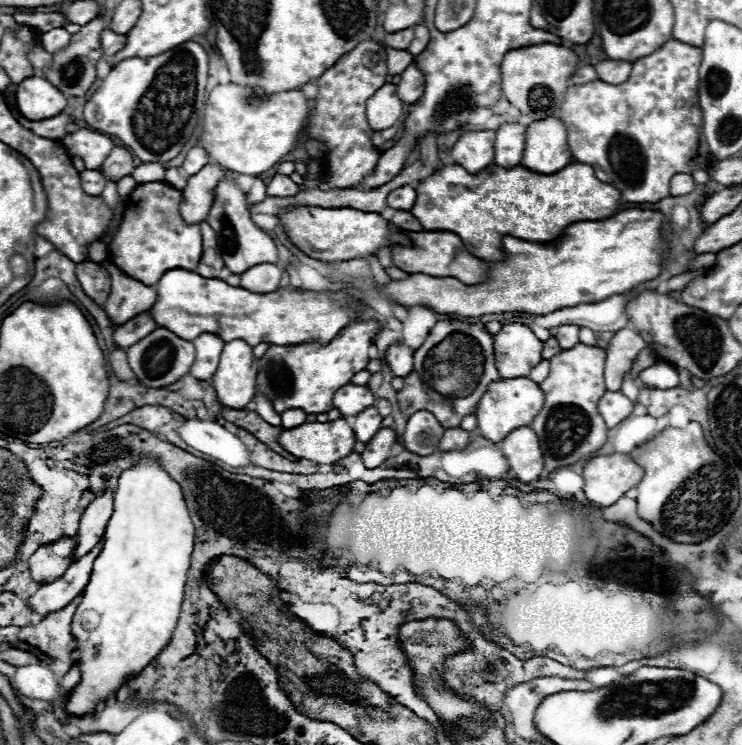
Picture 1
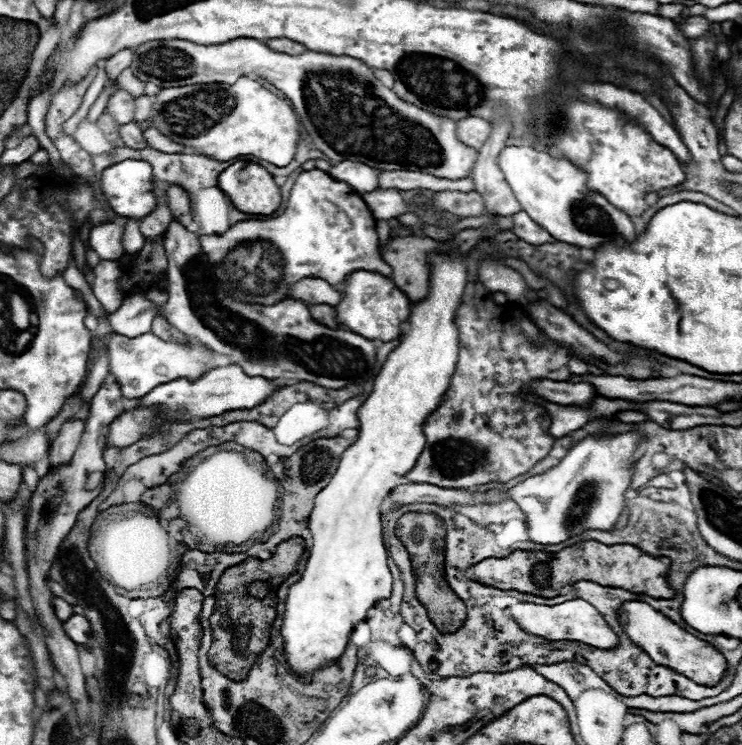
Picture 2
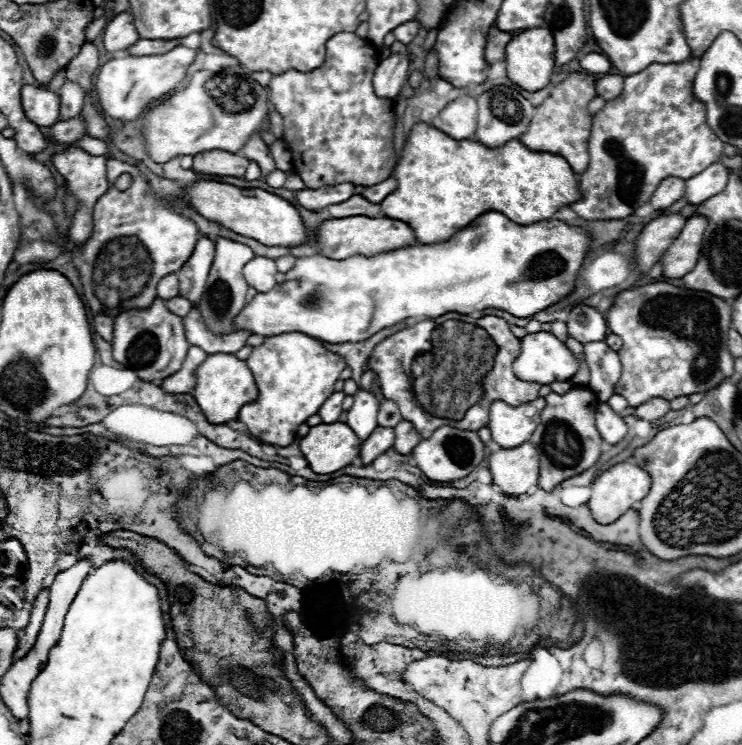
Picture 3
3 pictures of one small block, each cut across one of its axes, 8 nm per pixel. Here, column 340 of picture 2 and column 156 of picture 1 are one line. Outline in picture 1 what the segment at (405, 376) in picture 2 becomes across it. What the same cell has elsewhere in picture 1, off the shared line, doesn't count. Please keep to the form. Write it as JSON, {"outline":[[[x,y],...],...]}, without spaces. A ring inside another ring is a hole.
{"outline":[[[140,458],[136,466],[120,474],[118,488],[114,492],[114,514],[104,532],[104,548],[94,560],[90,582],[86,584],[82,592],[82,602],[74,612],[72,634],[80,650],[78,666],[82,670],[82,680],[70,692],[66,704],[68,714],[92,714],[100,702],[114,694],[126,680],[134,678],[168,644],[172,630],[178,624],[192,550],[194,526],[180,484],[160,466],[158,458]]]}

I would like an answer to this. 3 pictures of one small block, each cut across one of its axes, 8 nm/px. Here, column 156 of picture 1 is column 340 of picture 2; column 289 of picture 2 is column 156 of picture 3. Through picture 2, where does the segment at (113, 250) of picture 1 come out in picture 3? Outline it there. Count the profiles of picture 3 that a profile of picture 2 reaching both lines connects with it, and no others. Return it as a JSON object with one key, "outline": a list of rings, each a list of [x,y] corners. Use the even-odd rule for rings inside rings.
{"outline":[[[110,158],[108,164],[106,164],[106,170],[108,170],[106,178],[108,178],[110,186],[108,186],[106,194],[102,194],[98,198],[98,202],[96,202],[96,206],[92,210],[92,234],[90,234],[90,238],[82,246],[76,246],[72,250],[72,264],[80,272],[80,282],[82,282],[84,290],[90,296],[92,266],[94,266],[94,260],[96,260],[96,254],[98,254],[100,246],[104,246],[106,242],[110,242],[114,238],[138,236],[140,242],[148,248],[150,258],[154,260],[154,270],[152,270],[152,276],[150,276],[150,282],[148,282],[146,290],[142,294],[138,294],[136,298],[124,302],[121,306],[124,309],[148,308],[156,300],[156,284],[158,284],[158,280],[172,274],[172,272],[176,272],[190,258],[190,254],[192,254],[192,250],[194,250],[194,246],[196,246],[196,242],[200,238],[200,232],[198,232],[194,222],[170,208],[172,199],[154,196],[154,192],[150,190],[150,186],[146,186],[146,182],[144,182],[144,178],[142,178],[142,174],[140,174],[140,170],[136,166],[130,166],[130,164],[124,164],[124,162],[118,162],[118,160]],[[120,174],[130,174],[134,186],[130,186],[128,190],[118,190],[114,186],[114,182],[118,180]],[[142,194],[148,196],[148,202],[136,202]]]}

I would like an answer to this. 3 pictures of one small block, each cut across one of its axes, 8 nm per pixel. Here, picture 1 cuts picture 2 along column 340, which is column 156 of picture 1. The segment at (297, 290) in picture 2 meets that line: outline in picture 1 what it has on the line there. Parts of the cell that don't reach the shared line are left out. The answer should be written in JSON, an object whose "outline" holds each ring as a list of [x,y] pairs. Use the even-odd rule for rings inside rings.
{"outline":[[[104,262],[104,268],[110,272],[112,278],[112,292],[108,300],[104,302],[104,310],[114,326],[120,326],[134,316],[146,312],[156,302],[158,294],[152,286],[146,286],[130,276],[126,276],[122,270],[118,270],[114,264]]]}

